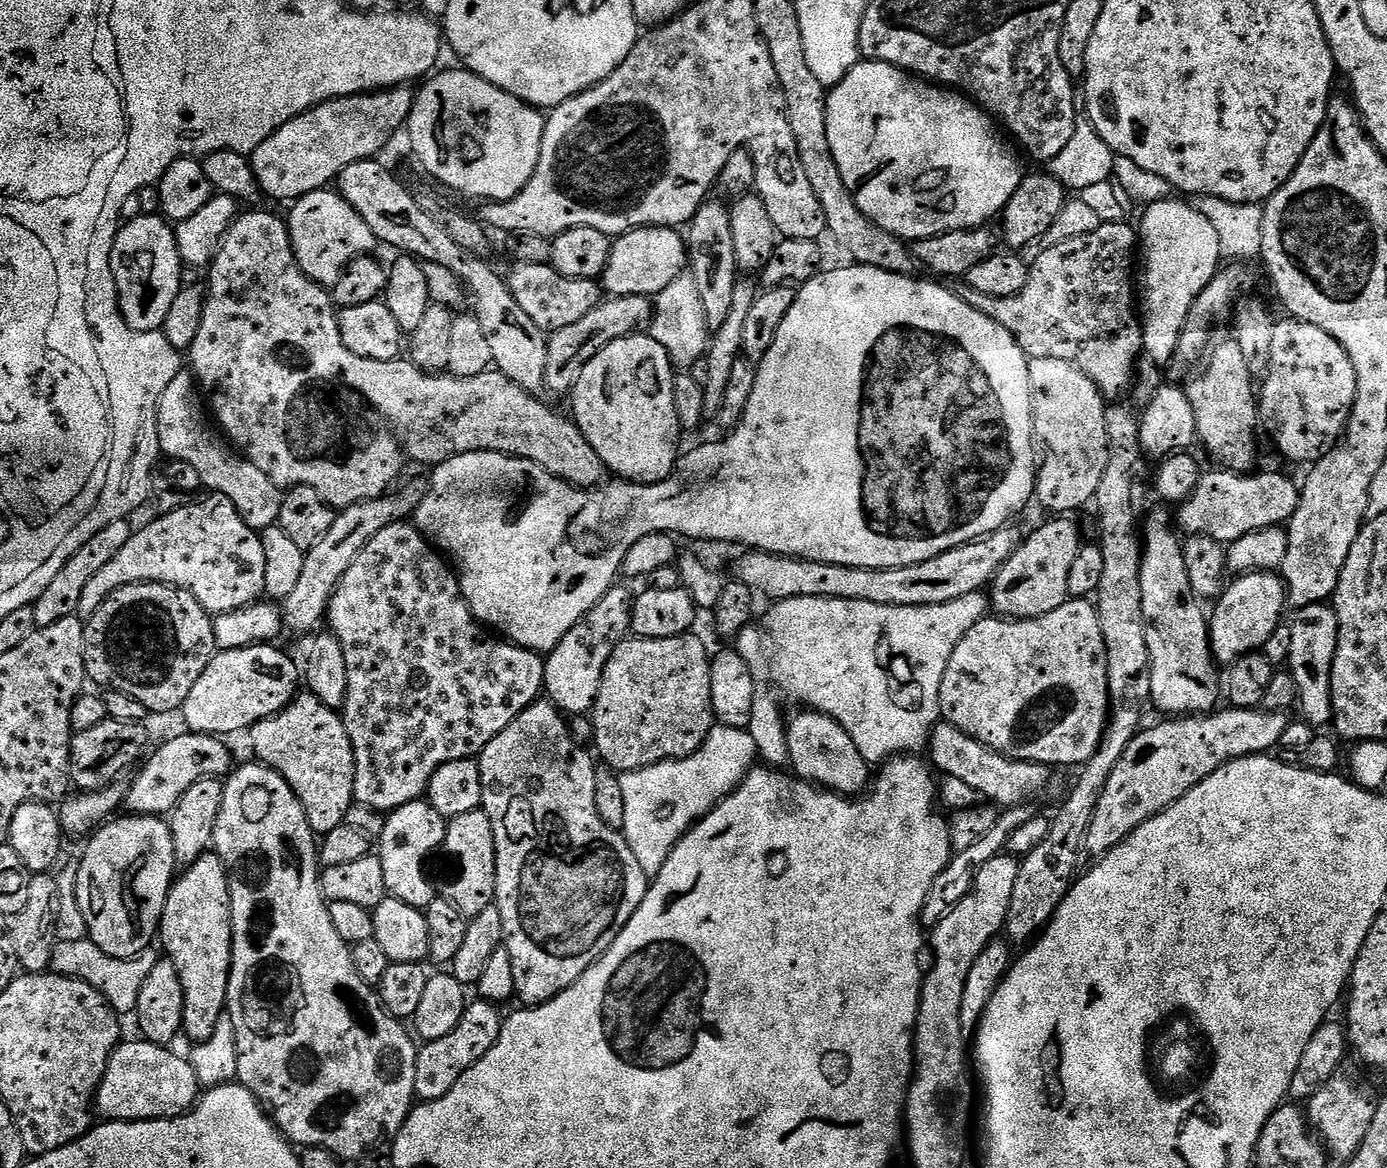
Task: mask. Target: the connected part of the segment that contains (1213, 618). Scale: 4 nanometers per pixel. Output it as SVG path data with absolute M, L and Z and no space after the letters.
M1265 570L1263 572L1245 572L1237 575L1236 580L1227 585L1222 595L1215 601L1214 607L1210 612L1210 623L1208 626L1208 640L1212 643L1212 654L1216 657L1216 663L1220 666L1233 664L1234 661L1240 660L1246 654L1261 651L1266 642L1266 638L1270 638L1270 634L1274 634L1274 630L1281 627L1282 620L1280 615L1286 609L1286 589L1284 581L1275 571Z

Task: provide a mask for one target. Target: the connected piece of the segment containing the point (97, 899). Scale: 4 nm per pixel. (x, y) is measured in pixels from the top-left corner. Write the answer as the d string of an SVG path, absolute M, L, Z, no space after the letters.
M124 814L121 820L116 819L109 819L87 841L88 849L85 850L84 857L80 860L80 869L76 872L76 904L80 907L80 916L84 919L85 926L88 927L87 939L114 958L130 958L153 947L178 865L174 858L174 838L168 829L167 819L135 814Z

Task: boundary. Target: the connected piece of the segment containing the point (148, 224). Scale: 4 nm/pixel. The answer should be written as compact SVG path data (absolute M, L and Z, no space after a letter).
M163 215L139 216L127 221L116 234L112 247L112 273L116 283L116 296L120 300L120 314L129 326L139 332L159 332L164 327L170 306L182 287L180 281L182 261L173 225Z

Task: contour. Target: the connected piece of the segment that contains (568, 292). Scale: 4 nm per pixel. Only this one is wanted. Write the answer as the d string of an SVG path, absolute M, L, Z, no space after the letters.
M516 264L512 273L507 273L508 288L514 294L518 306L526 310L527 316L546 334L562 330L562 326L570 326L578 322L602 299L602 288L596 280L579 280L566 278L547 264Z

